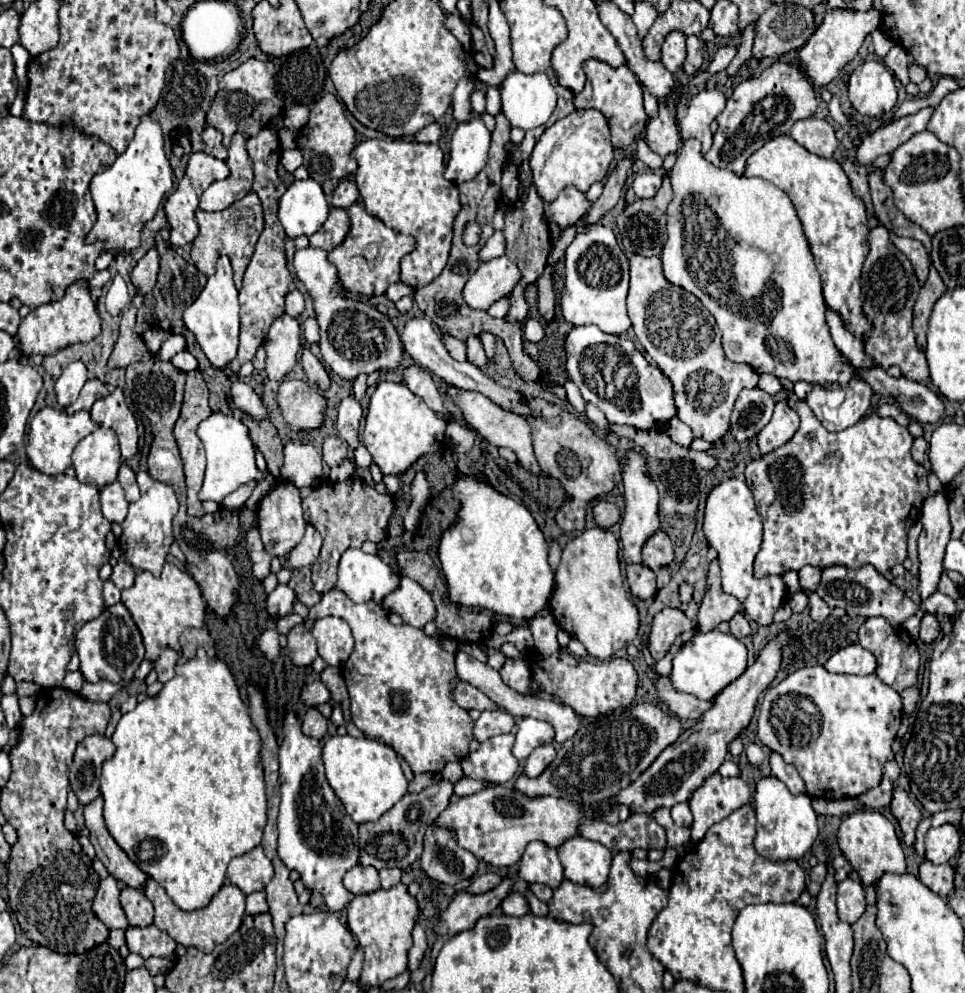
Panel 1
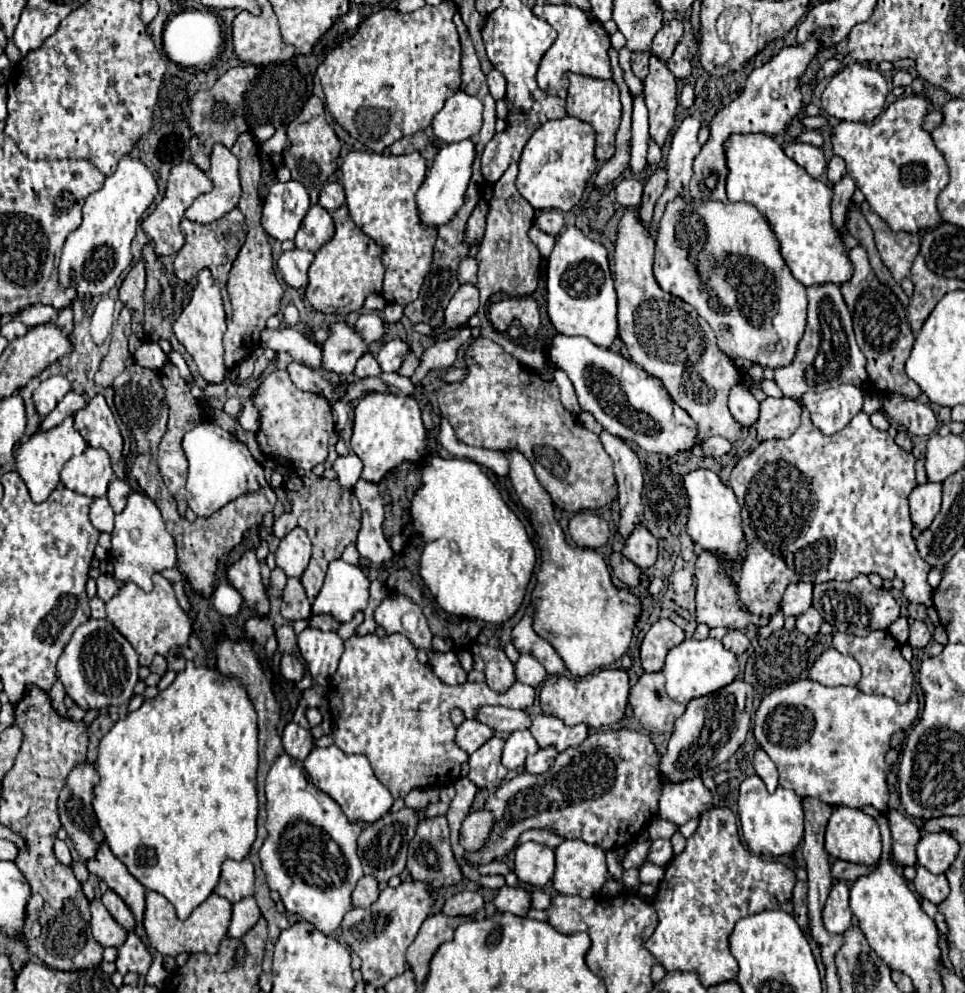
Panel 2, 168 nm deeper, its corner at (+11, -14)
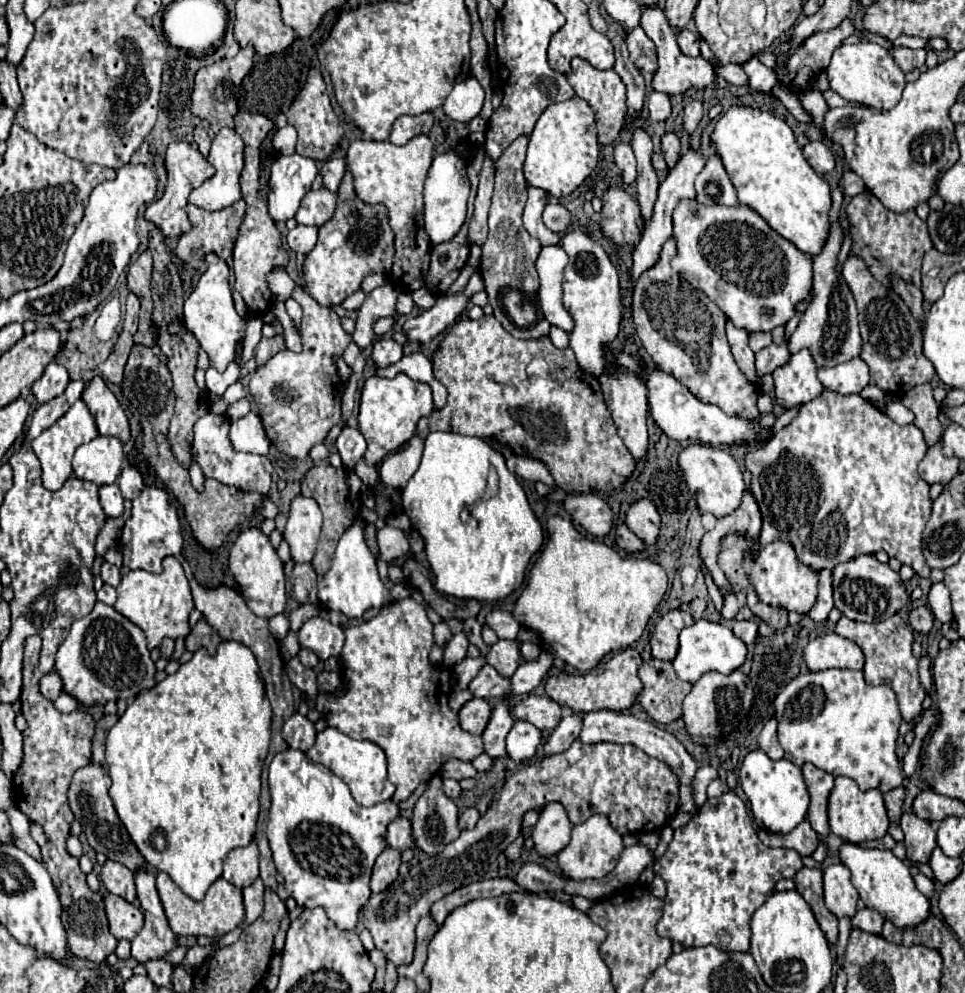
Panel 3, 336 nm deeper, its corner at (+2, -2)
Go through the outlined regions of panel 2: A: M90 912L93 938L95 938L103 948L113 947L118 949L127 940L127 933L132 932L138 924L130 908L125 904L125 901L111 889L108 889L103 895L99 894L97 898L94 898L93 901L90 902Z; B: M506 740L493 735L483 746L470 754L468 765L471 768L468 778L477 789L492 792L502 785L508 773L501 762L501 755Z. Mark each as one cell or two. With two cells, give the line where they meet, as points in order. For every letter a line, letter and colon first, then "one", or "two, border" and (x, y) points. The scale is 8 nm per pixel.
A: two, border (98, 896), (108, 913), (127, 932)
B: one

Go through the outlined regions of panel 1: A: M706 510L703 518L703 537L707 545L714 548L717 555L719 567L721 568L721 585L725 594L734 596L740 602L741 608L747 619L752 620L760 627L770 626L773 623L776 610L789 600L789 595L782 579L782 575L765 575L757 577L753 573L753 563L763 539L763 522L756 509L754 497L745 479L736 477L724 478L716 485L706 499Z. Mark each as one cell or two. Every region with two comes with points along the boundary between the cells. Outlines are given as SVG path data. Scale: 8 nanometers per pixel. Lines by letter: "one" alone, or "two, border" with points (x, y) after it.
A: one

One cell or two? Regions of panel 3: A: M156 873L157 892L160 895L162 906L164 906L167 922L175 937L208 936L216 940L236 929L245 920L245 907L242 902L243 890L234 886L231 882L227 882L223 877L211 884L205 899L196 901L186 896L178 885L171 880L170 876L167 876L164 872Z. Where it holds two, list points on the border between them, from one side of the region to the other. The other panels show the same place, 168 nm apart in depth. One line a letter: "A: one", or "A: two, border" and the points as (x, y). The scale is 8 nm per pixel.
A: one

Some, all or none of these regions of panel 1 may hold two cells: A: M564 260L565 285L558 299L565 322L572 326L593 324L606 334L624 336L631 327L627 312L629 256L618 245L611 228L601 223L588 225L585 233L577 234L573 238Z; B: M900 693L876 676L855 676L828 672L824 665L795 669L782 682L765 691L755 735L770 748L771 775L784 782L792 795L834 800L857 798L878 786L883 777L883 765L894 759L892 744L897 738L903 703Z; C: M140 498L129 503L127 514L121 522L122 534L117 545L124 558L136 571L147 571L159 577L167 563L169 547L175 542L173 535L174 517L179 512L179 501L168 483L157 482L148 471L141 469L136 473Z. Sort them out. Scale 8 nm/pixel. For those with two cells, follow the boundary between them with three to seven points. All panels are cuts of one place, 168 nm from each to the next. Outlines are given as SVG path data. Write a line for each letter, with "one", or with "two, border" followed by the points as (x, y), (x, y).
A: one
B: two, border (771, 752), (775, 751), (785, 761), (795, 767), (809, 794)
C: one

